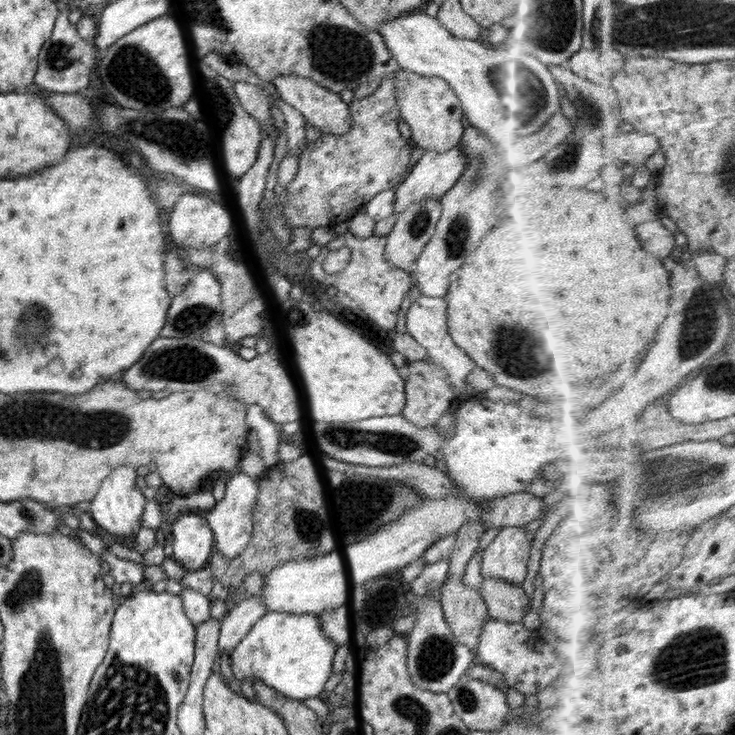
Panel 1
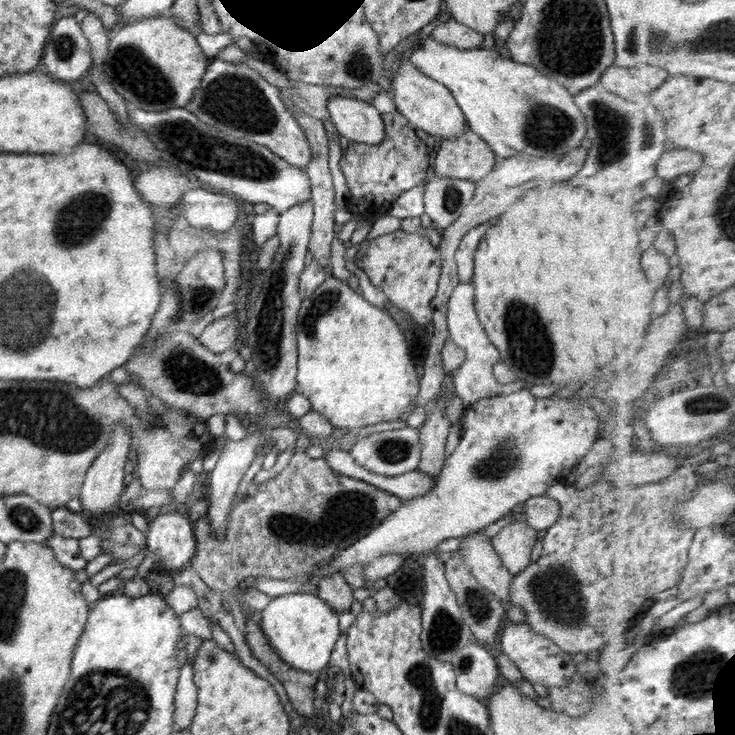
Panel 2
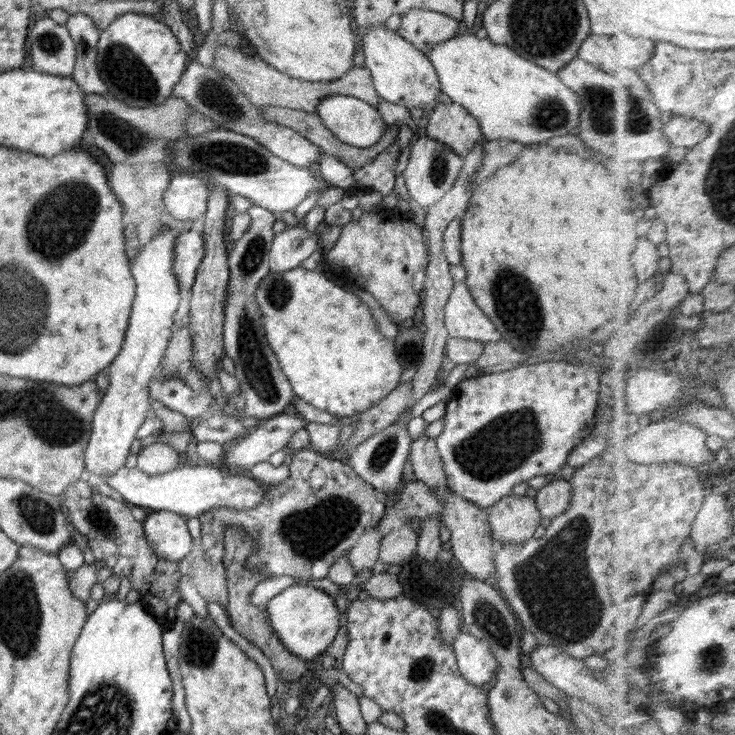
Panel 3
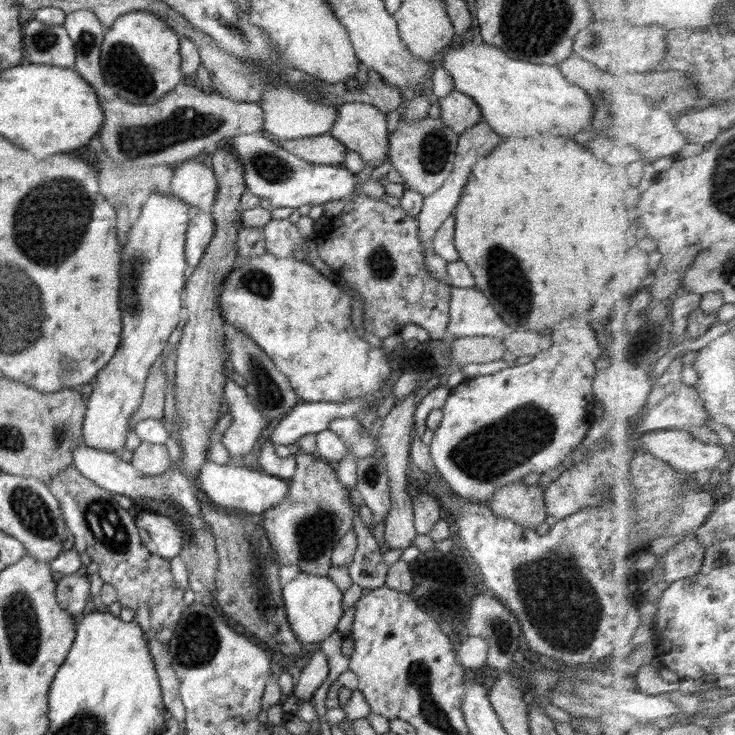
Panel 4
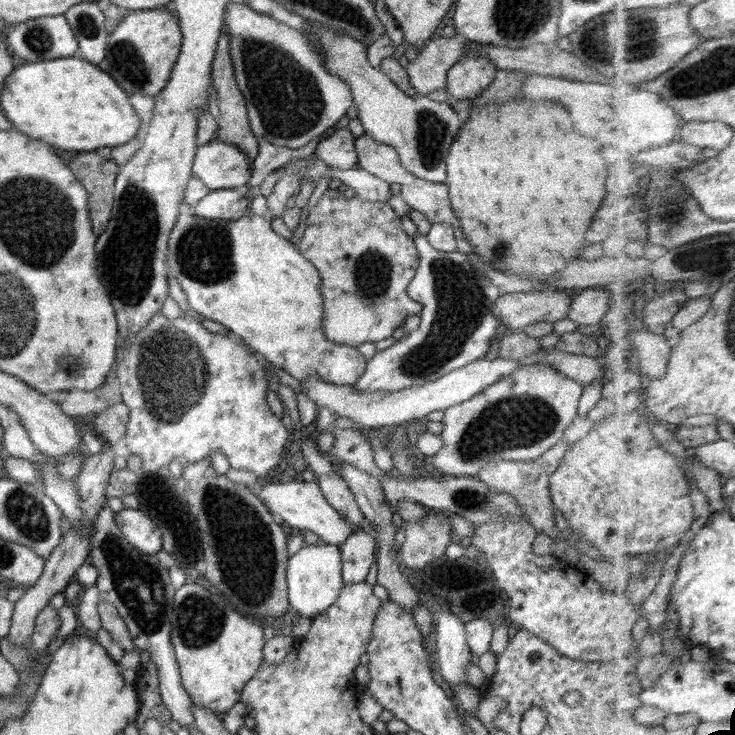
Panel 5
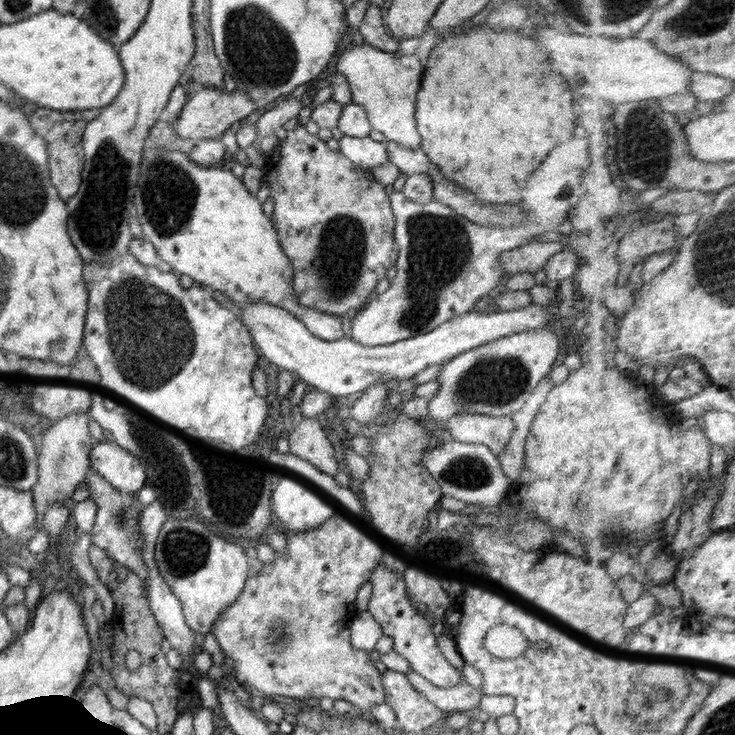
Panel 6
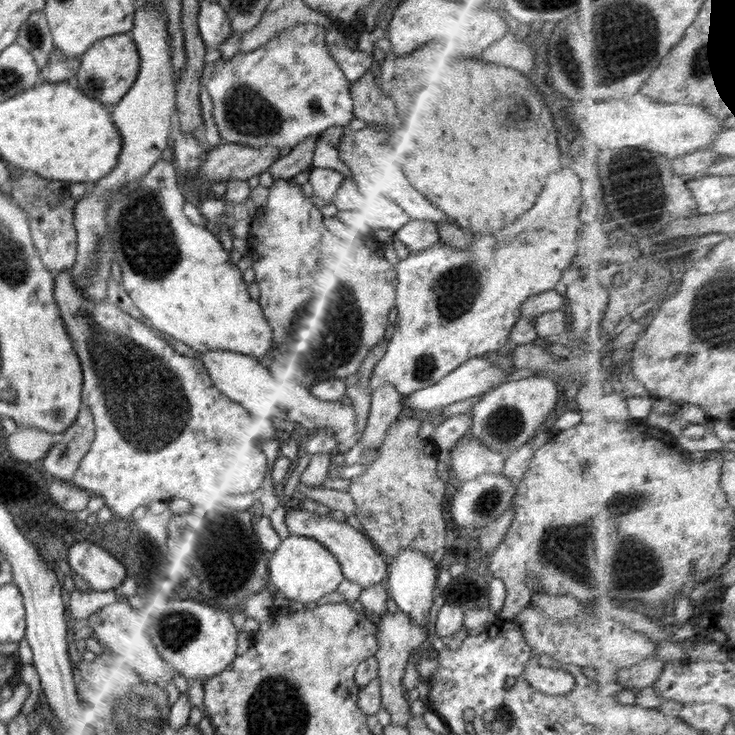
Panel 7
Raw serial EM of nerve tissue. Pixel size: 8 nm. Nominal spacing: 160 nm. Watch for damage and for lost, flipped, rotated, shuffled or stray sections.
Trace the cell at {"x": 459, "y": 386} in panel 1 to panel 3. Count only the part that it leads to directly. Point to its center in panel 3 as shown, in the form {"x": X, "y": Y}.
{"x": 463, "y": 320}

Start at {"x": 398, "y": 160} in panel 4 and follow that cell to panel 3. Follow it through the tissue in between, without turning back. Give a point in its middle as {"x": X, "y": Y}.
{"x": 432, "y": 170}

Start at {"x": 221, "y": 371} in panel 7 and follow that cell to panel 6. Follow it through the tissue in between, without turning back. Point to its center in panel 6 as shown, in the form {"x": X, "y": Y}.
{"x": 340, "y": 368}

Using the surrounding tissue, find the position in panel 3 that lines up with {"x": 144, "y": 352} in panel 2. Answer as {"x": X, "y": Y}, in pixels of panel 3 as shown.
{"x": 134, "y": 348}

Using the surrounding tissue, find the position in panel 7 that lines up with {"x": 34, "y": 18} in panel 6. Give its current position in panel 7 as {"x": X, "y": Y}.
{"x": 23, "y": 94}

